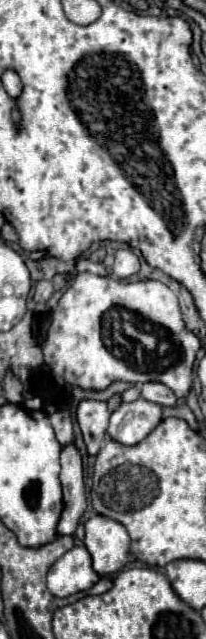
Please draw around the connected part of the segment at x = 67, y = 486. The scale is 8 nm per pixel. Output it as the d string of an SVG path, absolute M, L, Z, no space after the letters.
M68 445L62 449L60 463L62 463L60 481L62 481L62 491L64 491L64 507L62 507L58 527L56 527L58 537L74 535L78 521L86 509L86 489L84 489L84 481L82 481L82 459L80 459L80 453L76 451L74 445Z

